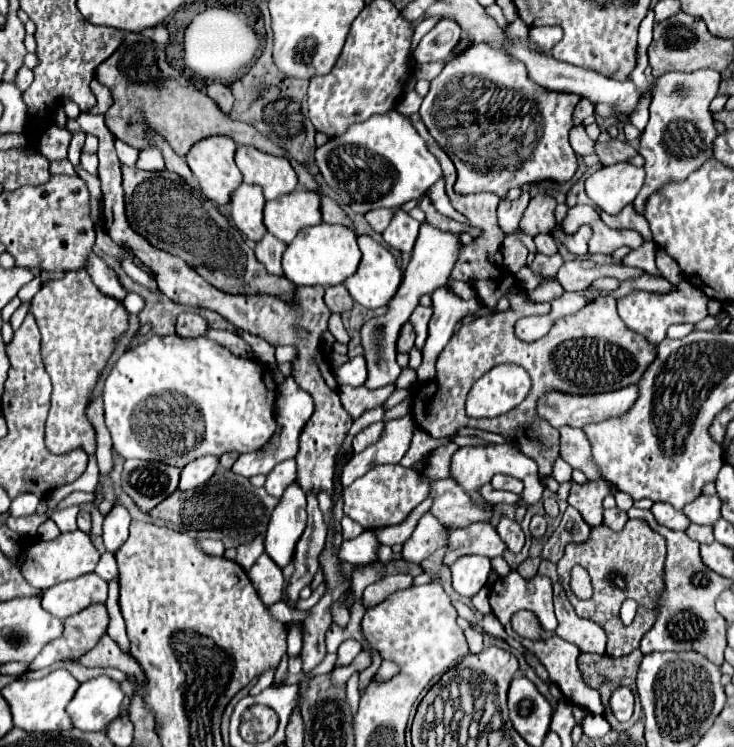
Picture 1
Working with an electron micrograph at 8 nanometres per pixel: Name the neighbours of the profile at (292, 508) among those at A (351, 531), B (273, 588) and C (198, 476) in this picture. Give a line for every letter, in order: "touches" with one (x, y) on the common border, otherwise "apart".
A: apart
B: touches (273, 560)
C: apart

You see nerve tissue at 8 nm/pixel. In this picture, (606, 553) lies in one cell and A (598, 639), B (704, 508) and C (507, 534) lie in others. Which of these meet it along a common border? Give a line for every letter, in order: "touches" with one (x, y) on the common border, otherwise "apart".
A: touches (585, 618)
B: apart
C: apart

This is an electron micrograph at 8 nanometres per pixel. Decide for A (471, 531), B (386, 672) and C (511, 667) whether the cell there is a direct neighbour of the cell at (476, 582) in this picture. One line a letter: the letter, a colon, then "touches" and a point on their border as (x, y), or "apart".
A: touches (471, 554)
B: apart
C: apart

